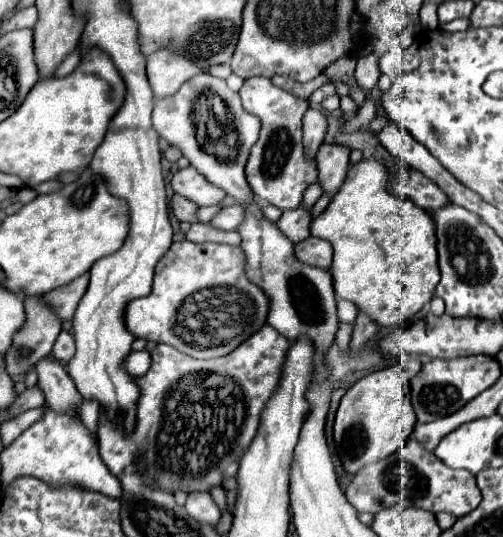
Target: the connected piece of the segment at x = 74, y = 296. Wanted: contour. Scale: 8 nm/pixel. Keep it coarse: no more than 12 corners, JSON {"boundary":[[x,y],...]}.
{"boundary":[[89,272],[79,280],[45,294],[61,320],[71,320],[87,286]]}

